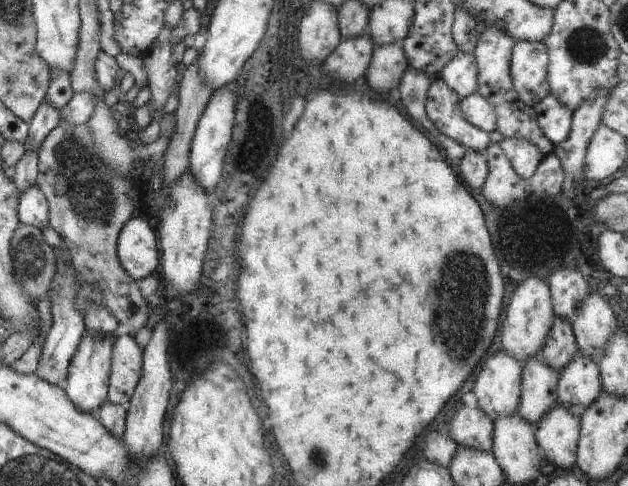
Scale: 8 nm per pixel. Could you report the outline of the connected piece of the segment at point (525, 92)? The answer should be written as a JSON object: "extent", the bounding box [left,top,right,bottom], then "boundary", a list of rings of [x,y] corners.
{"extent":[510,41,549,107],"boundary":[[[516,41],[510,55],[510,76],[520,102],[532,107],[548,96],[549,58],[542,42]]]}

